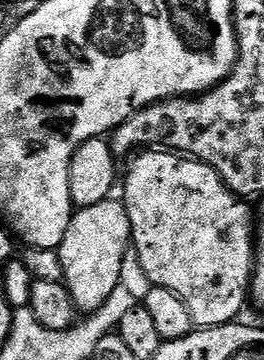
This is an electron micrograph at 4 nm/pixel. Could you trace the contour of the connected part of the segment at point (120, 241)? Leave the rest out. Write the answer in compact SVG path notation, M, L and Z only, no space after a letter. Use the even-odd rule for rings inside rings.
M109 200L73 213L59 251L64 269L63 283L68 287L77 311L91 312L101 308L114 288L120 285L122 256L126 256L131 241L132 225L123 201Z

